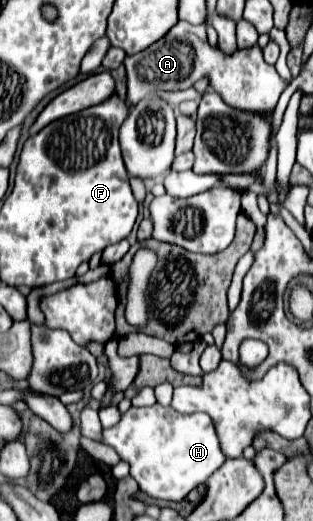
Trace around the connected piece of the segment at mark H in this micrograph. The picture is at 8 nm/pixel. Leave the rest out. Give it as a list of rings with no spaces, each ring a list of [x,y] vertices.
[[[159,403],[153,407],[129,407],[117,427],[103,429],[103,443],[111,445],[121,455],[121,459],[131,465],[131,477],[139,483],[141,491],[163,501],[183,501],[195,487],[207,483],[209,475],[213,475],[213,471],[217,471],[227,461],[209,415],[183,415],[173,407],[163,407]]]

